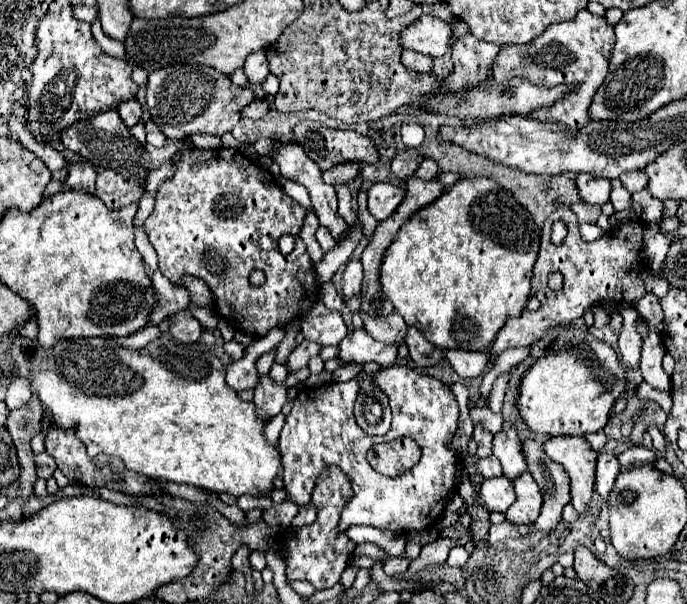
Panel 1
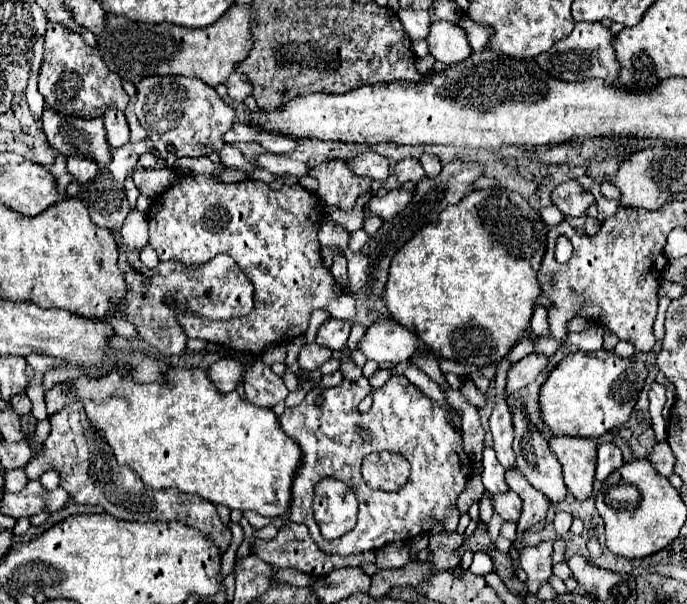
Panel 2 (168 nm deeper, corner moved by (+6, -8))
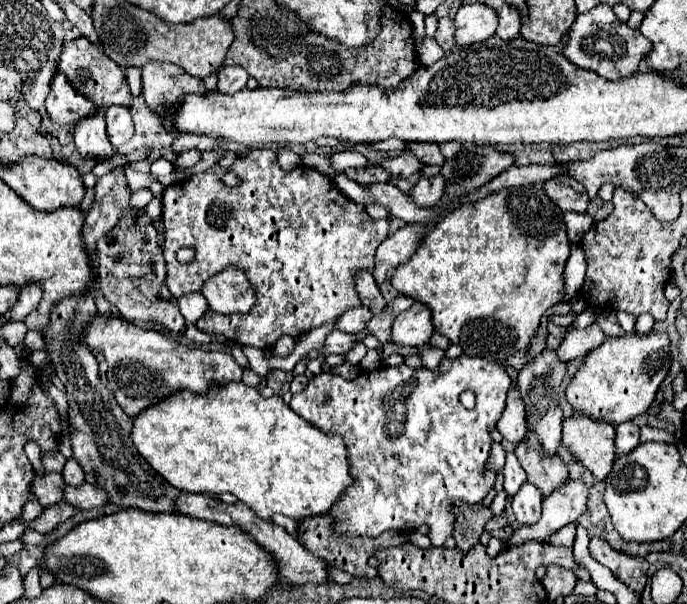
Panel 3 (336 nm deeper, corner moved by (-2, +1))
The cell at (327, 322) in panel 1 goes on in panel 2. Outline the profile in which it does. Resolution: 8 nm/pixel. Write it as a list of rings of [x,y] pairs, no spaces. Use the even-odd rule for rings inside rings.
[[[328,318],[316,334],[316,344],[326,346],[330,350],[342,350],[346,346],[350,328],[352,328],[352,322],[348,322],[348,320]]]

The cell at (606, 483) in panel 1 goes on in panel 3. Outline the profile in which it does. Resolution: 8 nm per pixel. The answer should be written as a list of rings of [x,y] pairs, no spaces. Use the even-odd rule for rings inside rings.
[[[626,421],[626,423],[616,425],[614,429],[616,429],[616,439],[614,439],[616,457],[630,453],[640,443],[640,433],[638,433],[638,425],[636,423]]]

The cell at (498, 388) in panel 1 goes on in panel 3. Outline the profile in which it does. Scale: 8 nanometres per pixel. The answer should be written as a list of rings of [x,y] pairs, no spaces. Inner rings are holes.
[[[594,323],[588,329],[570,329],[568,335],[562,339],[560,347],[556,349],[556,355],[560,361],[584,357],[588,351],[596,349],[604,339],[606,337],[604,337],[602,329],[598,327],[598,323]]]

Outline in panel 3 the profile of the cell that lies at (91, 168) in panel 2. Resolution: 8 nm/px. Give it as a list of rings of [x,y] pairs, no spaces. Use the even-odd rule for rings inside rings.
[[[102,113],[82,119],[74,127],[74,143],[82,157],[96,157],[96,159],[106,161],[114,153],[112,143],[106,133],[106,123],[104,123]]]

